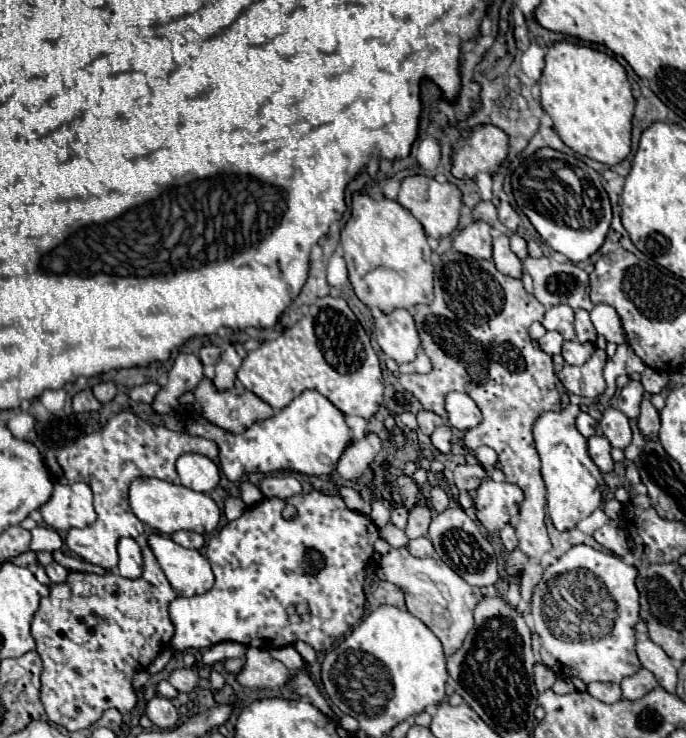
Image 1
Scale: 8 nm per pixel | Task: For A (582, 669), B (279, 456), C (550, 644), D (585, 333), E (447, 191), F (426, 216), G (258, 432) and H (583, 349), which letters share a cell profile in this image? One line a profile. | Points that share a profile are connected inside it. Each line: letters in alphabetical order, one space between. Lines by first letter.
A C
B G
D
E F
H

